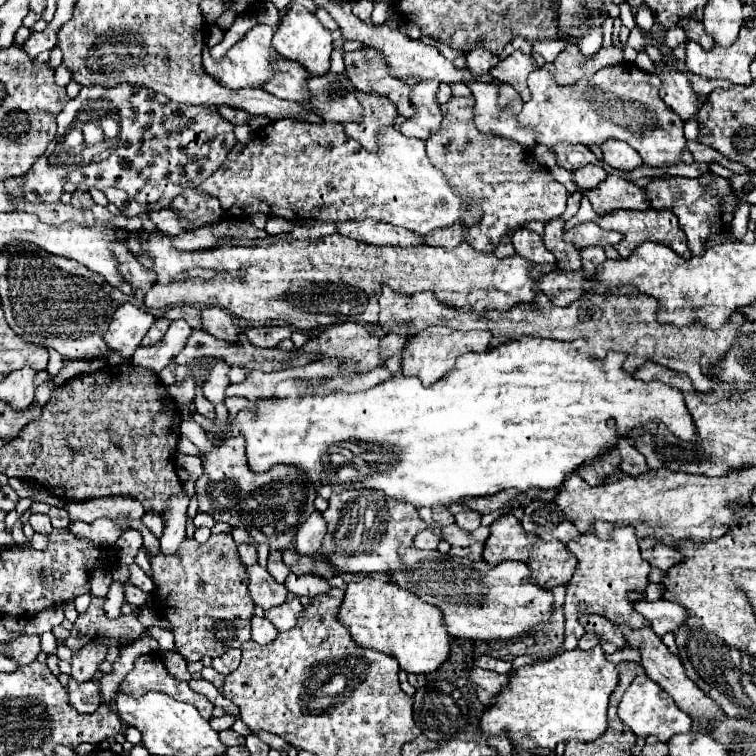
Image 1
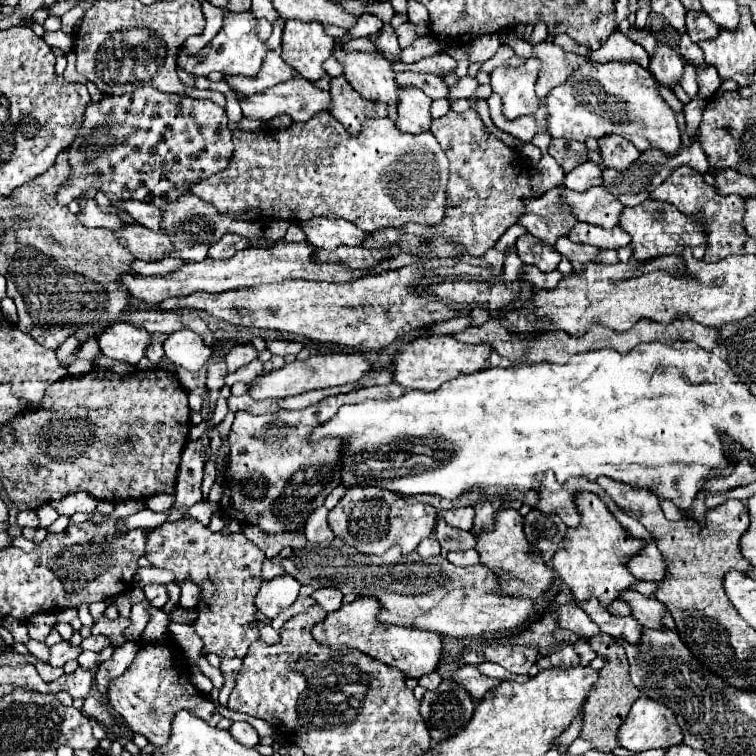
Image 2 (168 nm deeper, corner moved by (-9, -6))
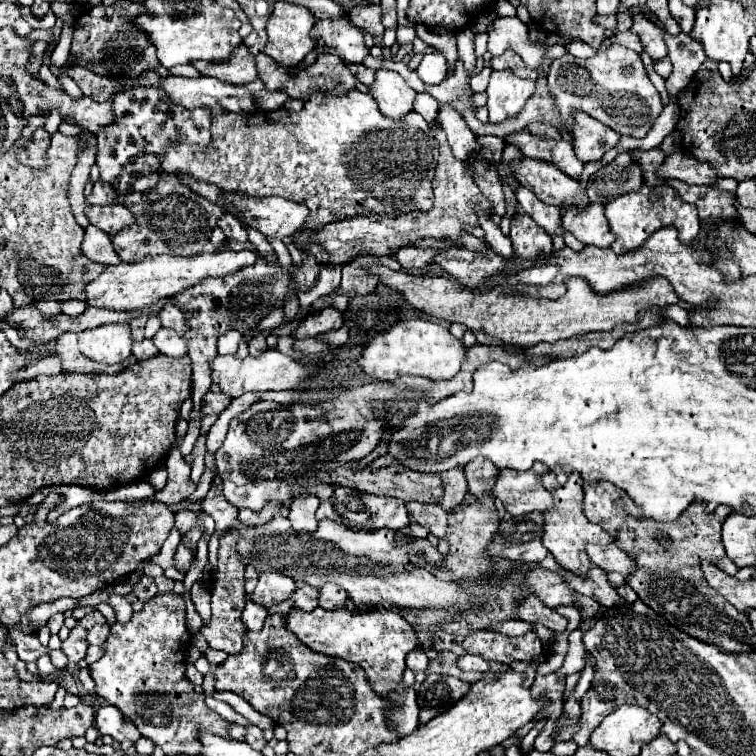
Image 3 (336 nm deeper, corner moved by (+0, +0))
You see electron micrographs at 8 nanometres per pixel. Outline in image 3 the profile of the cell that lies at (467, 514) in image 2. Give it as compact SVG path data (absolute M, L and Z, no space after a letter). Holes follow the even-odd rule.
M450 469L446 473L440 473L442 477L442 485L444 485L444 495L442 495L442 509L444 511L450 511L454 507L458 507L464 499L464 495L468 493L468 487L466 487L466 477L464 477L464 471L462 469Z

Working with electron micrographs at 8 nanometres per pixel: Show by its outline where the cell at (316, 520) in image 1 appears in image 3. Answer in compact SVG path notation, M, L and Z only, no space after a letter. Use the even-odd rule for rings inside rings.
M296 497L292 503L290 503L290 523L296 531L316 531L318 527L318 519L314 517L316 509L318 509L320 501L318 497Z

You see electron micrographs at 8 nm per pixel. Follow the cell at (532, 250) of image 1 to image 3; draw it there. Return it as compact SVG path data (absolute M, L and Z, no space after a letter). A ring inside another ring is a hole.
M518 211L514 215L510 239L512 239L516 255L522 261L534 263L540 255L552 253L552 237L548 233L542 233L542 229L538 229L538 225L534 225L534 221L530 221L528 213Z

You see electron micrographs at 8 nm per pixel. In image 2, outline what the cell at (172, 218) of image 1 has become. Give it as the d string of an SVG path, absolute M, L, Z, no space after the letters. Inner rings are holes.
M119 201L115 205L125 209L137 223L141 223L153 231L163 231L163 225L161 225L163 213L159 207L155 207L151 203L141 203L141 201Z

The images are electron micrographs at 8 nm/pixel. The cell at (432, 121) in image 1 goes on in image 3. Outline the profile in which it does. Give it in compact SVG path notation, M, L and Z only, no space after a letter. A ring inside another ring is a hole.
M378 69L374 83L368 87L374 101L378 103L378 109L390 117L400 119L412 111L412 103L416 97L416 91L406 85L406 81L388 69Z

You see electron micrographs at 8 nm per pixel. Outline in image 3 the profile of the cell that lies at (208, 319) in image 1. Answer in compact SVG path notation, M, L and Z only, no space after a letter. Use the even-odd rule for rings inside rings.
M164 305L160 311L158 311L158 319L162 323L162 327L168 327L168 329L174 329L176 333L184 335L186 333L186 319L182 315L182 311L174 305Z

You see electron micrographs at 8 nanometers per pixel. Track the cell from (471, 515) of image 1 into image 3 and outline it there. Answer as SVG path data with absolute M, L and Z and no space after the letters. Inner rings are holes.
M478 457L470 461L470 465L466 465L464 473L468 481L468 491L476 497L484 497L490 495L490 485L494 485L494 477L498 469L494 469L494 465L484 457Z

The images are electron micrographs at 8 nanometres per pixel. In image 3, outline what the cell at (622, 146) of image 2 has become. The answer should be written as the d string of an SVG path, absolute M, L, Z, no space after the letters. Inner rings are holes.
M574 113L574 125L570 127L568 133L572 135L574 153L576 153L576 157L578 157L582 163L600 161L602 155L604 155L610 147L614 147L614 145L620 141L620 135L618 135L614 129L610 129L608 125L604 125L604 123L600 123L600 121L590 119L586 113Z

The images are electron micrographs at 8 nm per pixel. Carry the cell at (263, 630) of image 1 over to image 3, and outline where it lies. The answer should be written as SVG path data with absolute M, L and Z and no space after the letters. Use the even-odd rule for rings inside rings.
M248 599L246 607L244 607L244 613L242 613L242 621L244 621L246 629L258 631L258 629L262 629L266 615L268 615L266 607L262 607L262 605L258 605L258 603L254 603L254 601Z

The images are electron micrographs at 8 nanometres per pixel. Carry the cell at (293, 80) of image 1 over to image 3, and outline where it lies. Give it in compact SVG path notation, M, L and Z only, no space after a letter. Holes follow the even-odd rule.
M244 45L234 51L234 57L230 57L230 61L222 61L222 65L210 65L210 61L192 61L192 65L200 71L200 75L218 77L220 81L234 85L244 85L258 79L254 57Z

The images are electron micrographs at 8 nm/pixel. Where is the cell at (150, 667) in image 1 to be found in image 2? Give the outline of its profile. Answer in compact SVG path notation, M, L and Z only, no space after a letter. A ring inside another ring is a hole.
M167 639L167 643L141 643L139 653L135 655L129 669L111 681L109 687L109 703L113 709L125 719L125 723L135 731L149 739L151 745L163 745L171 733L171 719L175 711L187 709L189 713L203 717L209 725L217 725L221 715L217 713L215 705L205 699L183 675L183 671L175 669L175 659L179 659L177 651L169 645L175 645Z

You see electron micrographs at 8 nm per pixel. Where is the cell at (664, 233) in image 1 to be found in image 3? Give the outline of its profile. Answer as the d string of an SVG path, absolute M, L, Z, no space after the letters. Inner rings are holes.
M642 185L642 189L634 193L624 193L616 199L612 199L606 205L606 217L610 221L610 229L616 235L616 241L610 245L614 253L626 253L638 249L654 231L674 225L680 233L682 243L692 243L698 235L700 223L698 223L698 211L696 205L690 205L680 199L680 195L668 187L668 185Z

